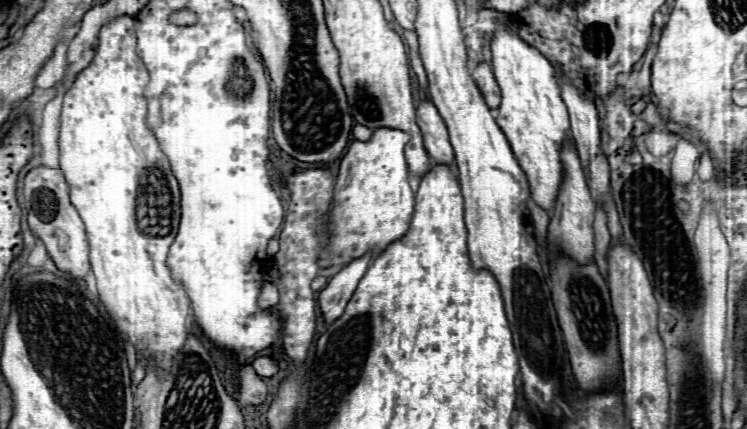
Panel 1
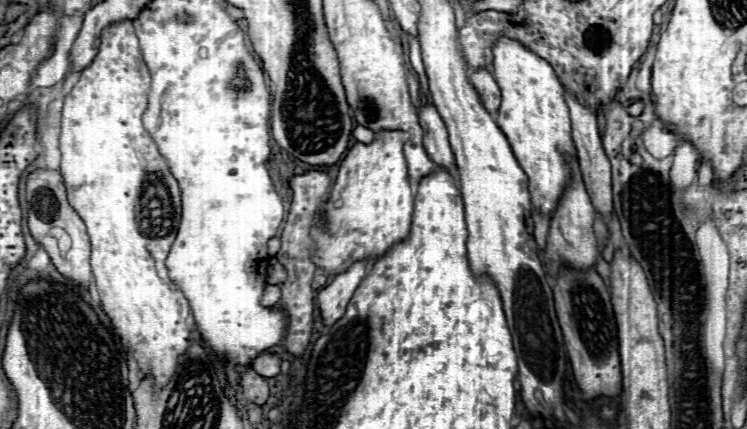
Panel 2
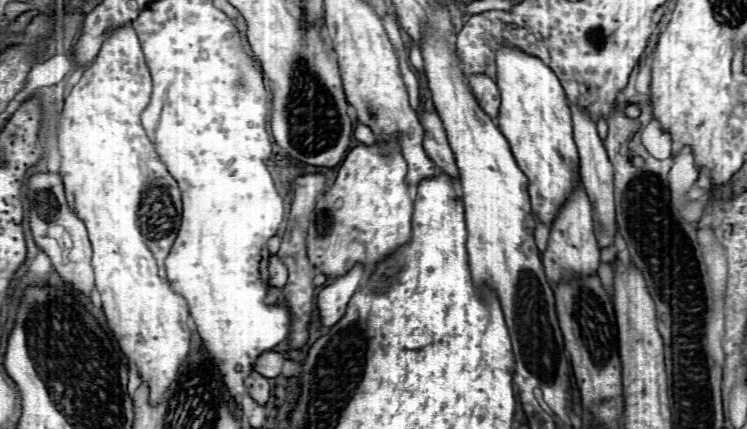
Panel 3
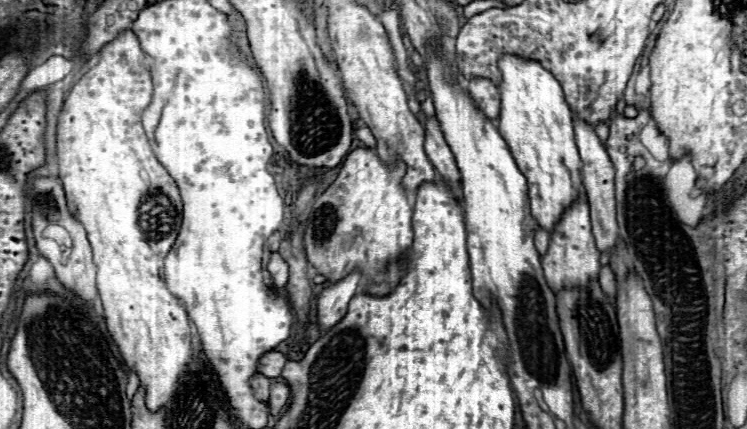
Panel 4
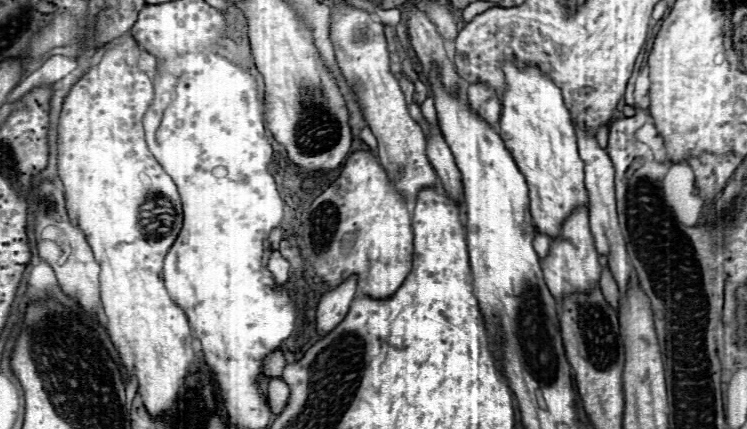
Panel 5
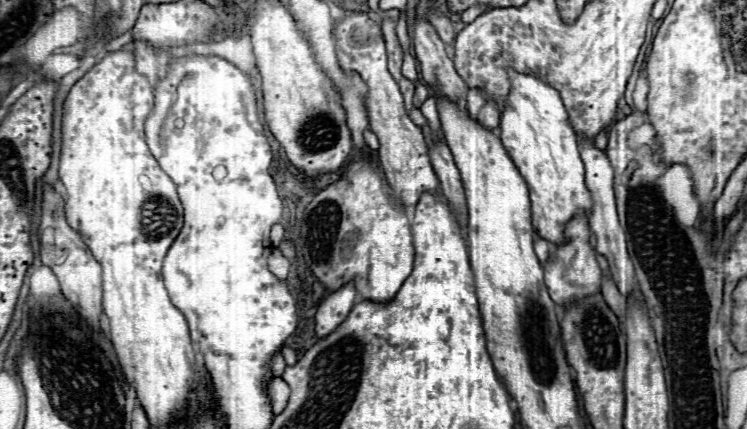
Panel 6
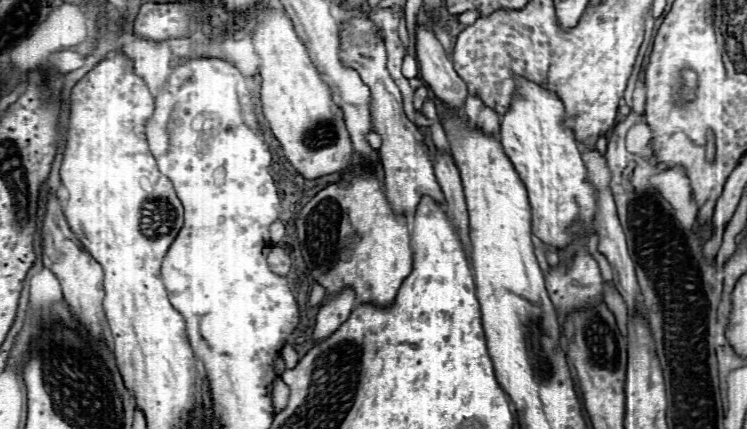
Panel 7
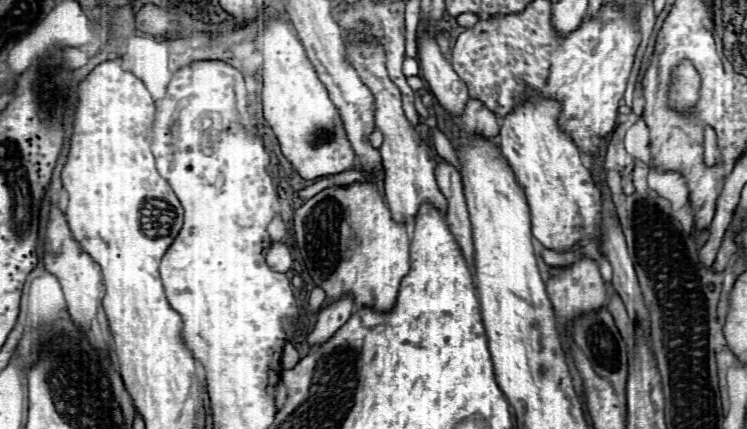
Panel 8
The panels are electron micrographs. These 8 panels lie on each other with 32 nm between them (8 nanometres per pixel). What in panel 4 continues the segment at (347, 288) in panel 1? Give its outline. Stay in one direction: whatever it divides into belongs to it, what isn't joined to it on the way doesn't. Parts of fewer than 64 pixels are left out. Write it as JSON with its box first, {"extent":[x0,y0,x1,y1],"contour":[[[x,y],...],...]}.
{"extent":[318,272,362,330],"contour":[[[350,272],[350,276],[344,276],[336,284],[332,284],[320,292],[318,322],[320,322],[322,330],[328,330],[334,324],[338,324],[338,320],[342,320],[342,316],[348,310],[348,302],[358,292],[356,288],[360,284],[360,278],[362,278],[360,272]]]}

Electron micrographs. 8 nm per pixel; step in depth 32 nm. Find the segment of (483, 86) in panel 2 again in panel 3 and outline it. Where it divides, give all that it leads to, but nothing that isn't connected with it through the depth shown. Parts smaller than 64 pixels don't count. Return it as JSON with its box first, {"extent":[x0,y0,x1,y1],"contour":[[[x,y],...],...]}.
{"extent":[468,74,500,118],"contour":[[[472,74],[468,78],[468,82],[470,82],[470,88],[474,90],[480,106],[494,118],[500,108],[500,90],[498,90],[496,82],[486,74]]]}

